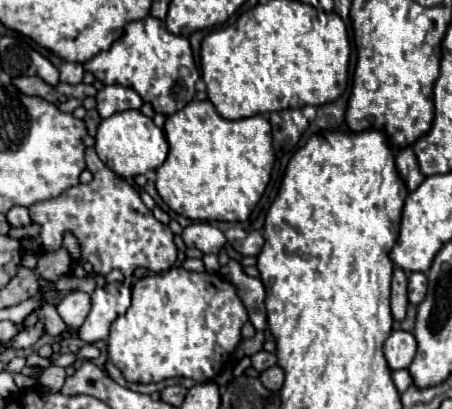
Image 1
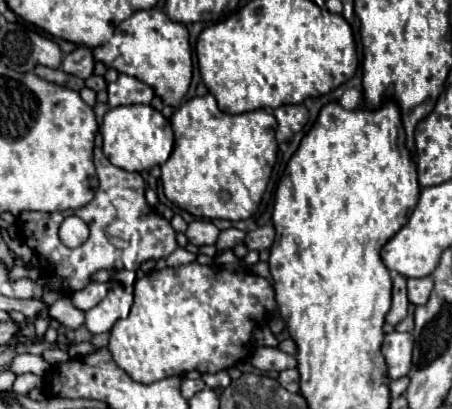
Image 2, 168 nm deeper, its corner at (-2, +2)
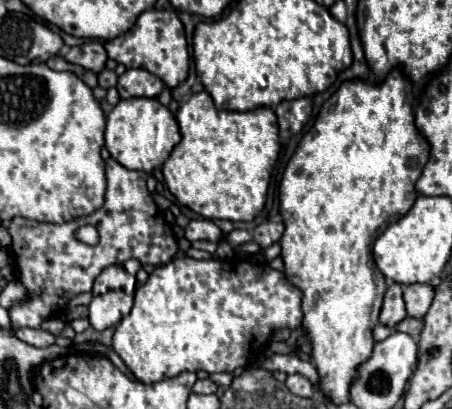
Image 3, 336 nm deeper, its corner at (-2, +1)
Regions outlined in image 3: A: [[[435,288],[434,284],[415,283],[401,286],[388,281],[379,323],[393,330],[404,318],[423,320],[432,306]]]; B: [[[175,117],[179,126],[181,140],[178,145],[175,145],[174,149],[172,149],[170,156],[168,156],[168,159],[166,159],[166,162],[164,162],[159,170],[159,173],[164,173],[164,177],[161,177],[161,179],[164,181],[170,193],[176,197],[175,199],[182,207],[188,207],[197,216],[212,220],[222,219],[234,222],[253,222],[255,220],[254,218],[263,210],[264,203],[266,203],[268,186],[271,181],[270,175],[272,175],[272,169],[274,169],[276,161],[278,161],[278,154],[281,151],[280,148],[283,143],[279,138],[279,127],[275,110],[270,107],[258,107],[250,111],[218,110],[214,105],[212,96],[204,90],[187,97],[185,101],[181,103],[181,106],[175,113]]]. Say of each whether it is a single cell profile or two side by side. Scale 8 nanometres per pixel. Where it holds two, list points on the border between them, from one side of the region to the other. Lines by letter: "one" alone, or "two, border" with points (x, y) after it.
A: two, border (402, 286), (402, 298), (407, 316)
B: one

